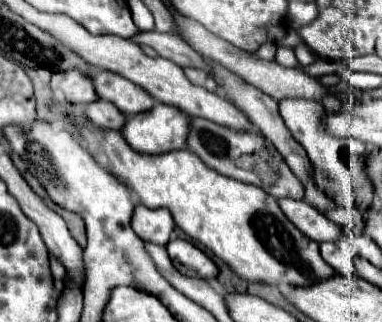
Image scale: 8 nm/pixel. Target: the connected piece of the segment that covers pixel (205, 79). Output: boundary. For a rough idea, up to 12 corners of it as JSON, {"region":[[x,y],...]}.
{"region":[[184,67],[190,83],[216,91],[214,79],[196,67]]}

